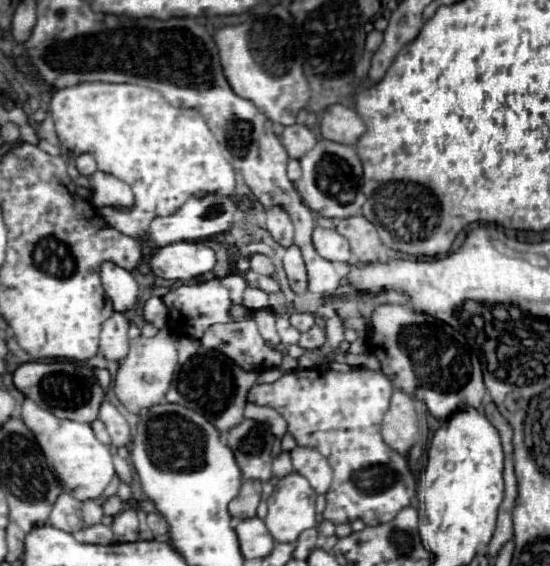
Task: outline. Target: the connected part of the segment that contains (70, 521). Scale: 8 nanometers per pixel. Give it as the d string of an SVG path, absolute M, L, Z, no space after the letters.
M61 493L49 515L49 525L67 533L79 533L83 529L81 507L83 507L81 501L77 501L69 493Z

